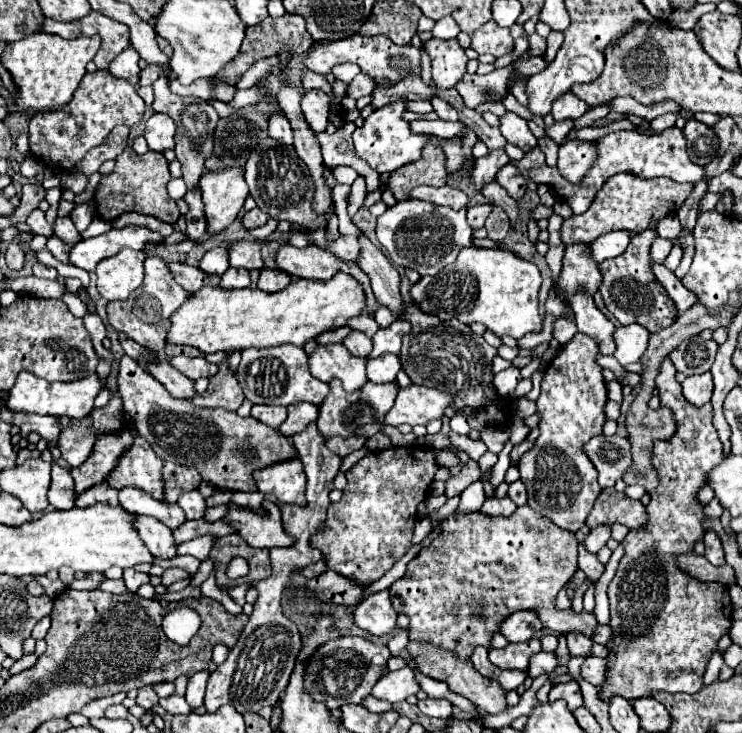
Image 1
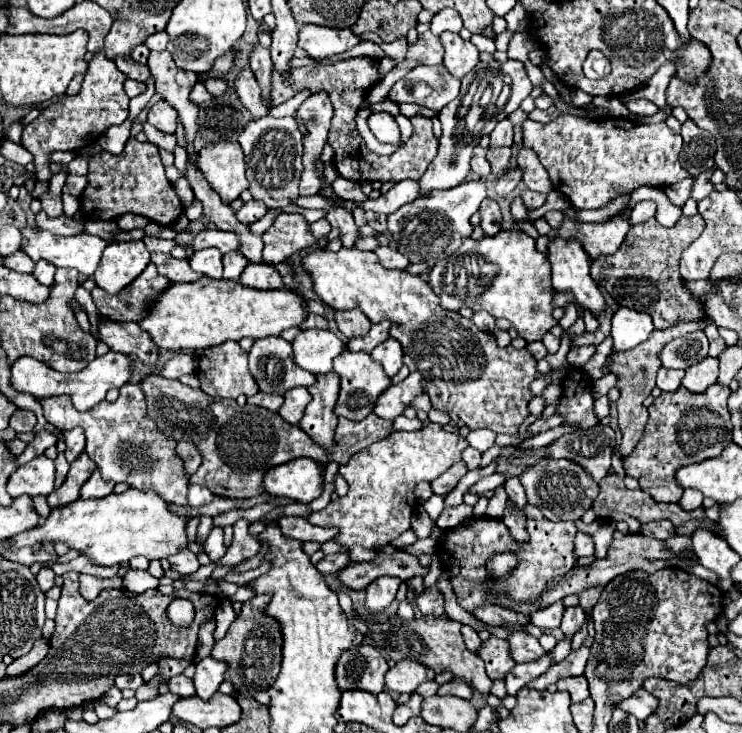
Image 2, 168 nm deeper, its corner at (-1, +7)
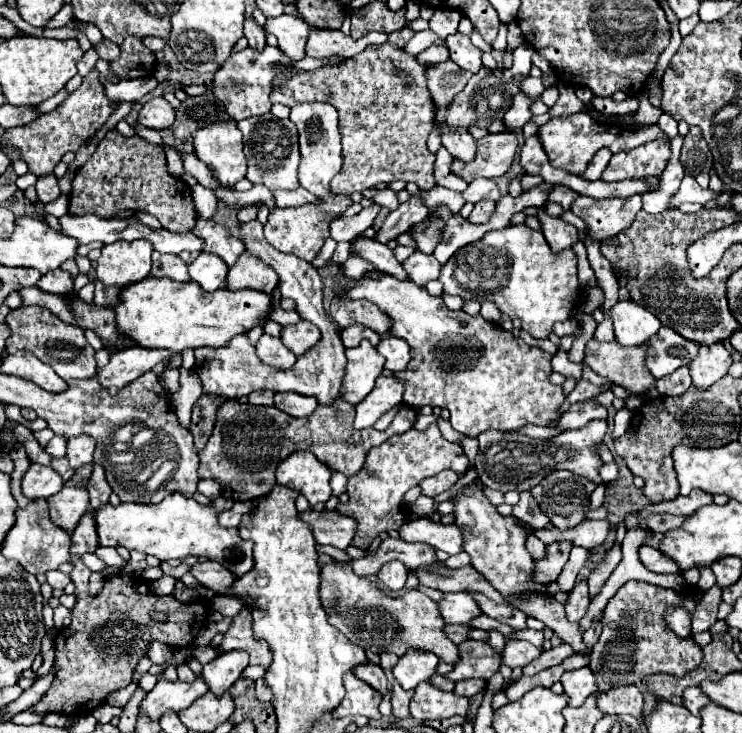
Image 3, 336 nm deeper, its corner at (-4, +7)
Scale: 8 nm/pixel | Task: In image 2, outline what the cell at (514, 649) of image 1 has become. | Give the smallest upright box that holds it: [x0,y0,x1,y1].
[477,636,515,680]

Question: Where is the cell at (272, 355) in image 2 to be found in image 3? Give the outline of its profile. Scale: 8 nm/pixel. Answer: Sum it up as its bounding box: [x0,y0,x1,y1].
[256,334,296,372]

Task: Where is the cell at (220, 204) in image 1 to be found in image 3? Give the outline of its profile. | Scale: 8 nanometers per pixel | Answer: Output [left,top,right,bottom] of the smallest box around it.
[194,122,246,188]

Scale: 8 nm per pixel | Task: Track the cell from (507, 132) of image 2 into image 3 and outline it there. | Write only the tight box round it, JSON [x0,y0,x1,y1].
[504,94,532,132]

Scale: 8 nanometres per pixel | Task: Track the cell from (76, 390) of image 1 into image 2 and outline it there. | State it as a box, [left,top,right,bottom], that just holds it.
[11,352,133,412]

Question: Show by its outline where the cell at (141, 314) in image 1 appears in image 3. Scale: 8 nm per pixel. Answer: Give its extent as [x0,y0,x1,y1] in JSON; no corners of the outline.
[94,282,122,308]

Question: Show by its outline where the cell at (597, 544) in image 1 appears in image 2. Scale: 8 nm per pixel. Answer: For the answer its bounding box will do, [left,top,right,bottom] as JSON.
[575,532,593,558]

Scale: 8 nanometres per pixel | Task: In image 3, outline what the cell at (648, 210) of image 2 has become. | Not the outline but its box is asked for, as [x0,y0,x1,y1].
[668,176,718,210]

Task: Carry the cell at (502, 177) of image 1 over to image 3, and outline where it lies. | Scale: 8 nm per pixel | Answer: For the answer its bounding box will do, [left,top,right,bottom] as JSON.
[452,132,518,182]

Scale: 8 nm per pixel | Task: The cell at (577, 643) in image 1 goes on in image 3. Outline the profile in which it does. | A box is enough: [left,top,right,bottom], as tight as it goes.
[564,582,590,622]

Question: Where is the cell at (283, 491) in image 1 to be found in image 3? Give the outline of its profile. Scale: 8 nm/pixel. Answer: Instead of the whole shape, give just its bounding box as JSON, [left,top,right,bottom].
[276,452,330,506]

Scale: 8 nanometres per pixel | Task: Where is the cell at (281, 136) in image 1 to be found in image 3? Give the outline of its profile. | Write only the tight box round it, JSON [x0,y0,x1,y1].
[244,18,266,52]

